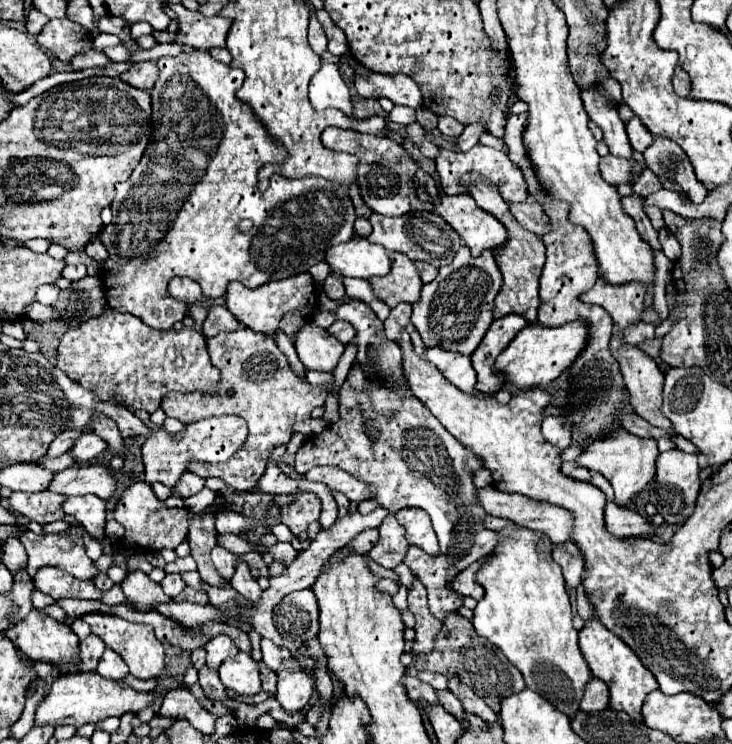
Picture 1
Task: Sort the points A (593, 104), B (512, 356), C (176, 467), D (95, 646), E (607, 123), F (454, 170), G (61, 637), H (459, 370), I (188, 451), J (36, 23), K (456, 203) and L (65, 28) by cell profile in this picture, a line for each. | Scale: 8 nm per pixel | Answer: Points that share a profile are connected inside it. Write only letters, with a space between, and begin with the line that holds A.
A E
B
C I
D
F
G
H
J
K
L

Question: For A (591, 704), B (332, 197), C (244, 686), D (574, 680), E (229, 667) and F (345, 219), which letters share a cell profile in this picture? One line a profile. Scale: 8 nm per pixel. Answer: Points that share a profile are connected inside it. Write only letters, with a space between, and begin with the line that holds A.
A
B F
C E
D

